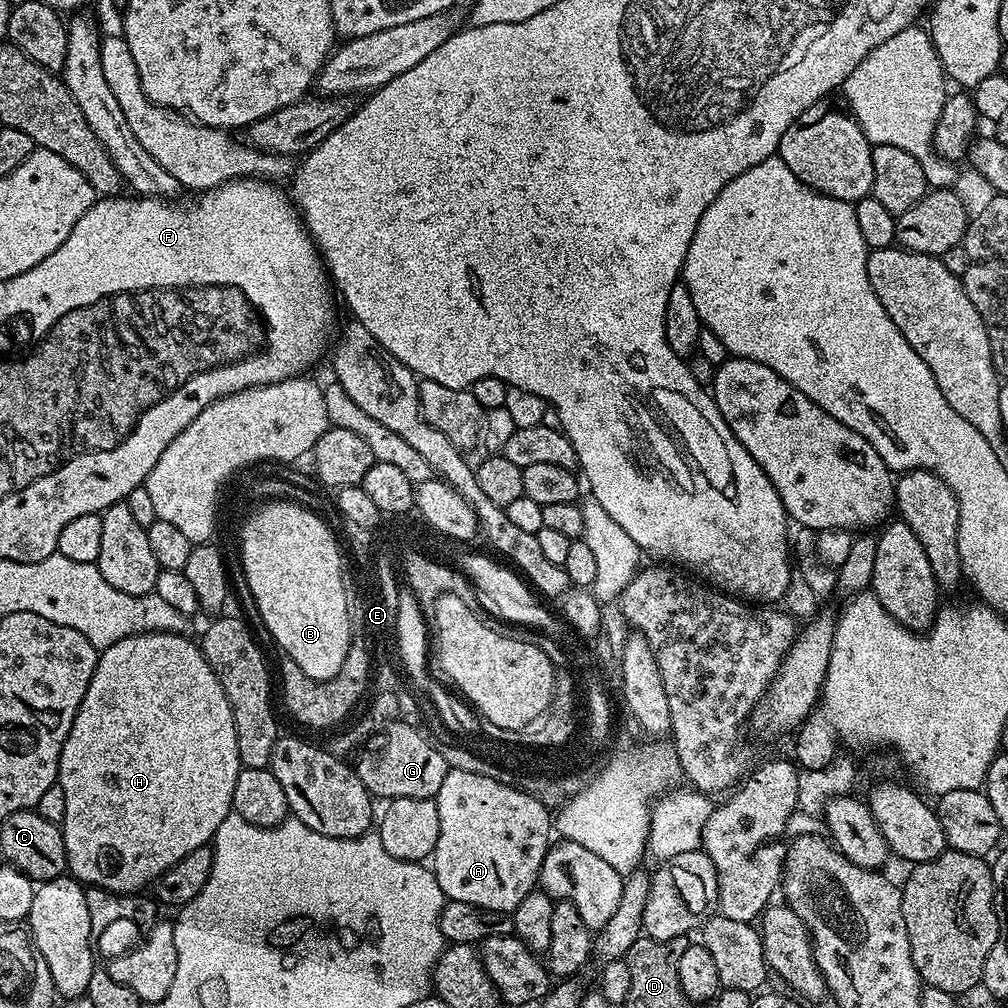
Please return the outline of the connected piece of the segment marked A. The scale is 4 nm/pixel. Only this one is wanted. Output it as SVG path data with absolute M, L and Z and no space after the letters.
M451 769L442 778L442 786L434 799L438 806L438 846L432 851L430 867L445 897L495 912L515 912L522 898L537 887L540 879L540 867L554 836L550 808L516 784L458 769Z

